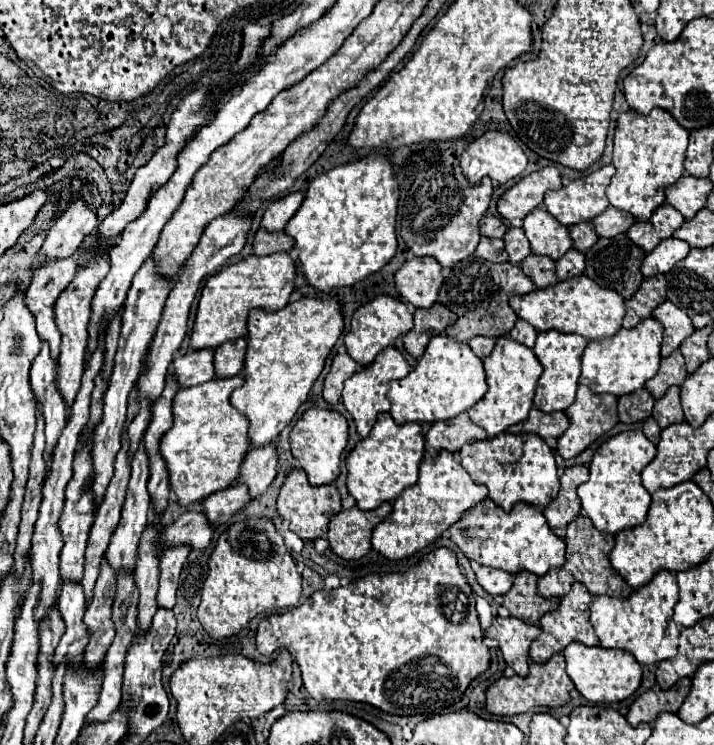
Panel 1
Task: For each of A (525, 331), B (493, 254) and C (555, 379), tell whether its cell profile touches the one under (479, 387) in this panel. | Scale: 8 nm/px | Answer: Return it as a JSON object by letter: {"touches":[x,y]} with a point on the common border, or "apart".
{"A":"apart","B":"apart","C":"apart"}

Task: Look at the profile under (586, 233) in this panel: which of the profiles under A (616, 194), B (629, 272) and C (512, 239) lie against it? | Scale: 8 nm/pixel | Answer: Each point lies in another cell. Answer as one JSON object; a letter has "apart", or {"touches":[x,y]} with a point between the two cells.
{"A":"apart","B":{"touches":[592,246]},"C":"apart"}

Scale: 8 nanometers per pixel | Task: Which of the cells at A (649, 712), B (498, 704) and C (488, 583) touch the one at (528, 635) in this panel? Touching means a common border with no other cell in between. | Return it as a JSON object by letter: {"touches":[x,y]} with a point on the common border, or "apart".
{"A":"apart","B":{"touches":[528,672]},"C":"apart"}

